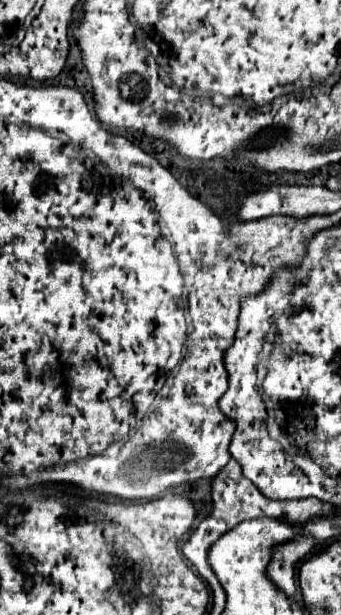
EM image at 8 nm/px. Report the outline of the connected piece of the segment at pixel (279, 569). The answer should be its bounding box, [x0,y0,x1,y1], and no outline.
[265,536,315,598]

